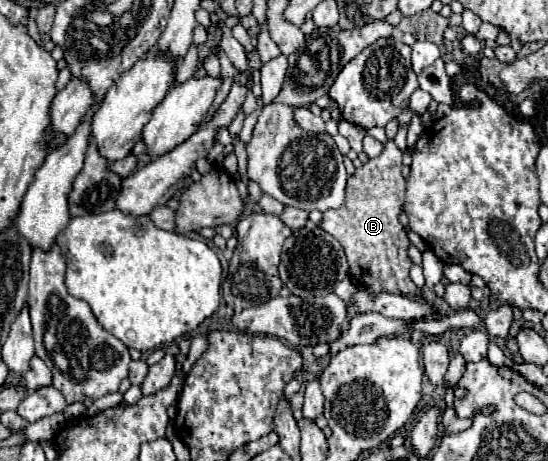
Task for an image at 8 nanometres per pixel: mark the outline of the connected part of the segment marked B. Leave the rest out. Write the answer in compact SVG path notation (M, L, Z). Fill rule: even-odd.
M387 140L381 156L371 158L347 180L347 200L337 210L327 210L323 214L321 228L335 236L349 260L353 278L359 286L371 292L391 292L391 294L421 294L419 288L409 278L411 260L407 256L409 238L399 222L401 206L405 200L405 178L401 176L401 150L395 140Z

